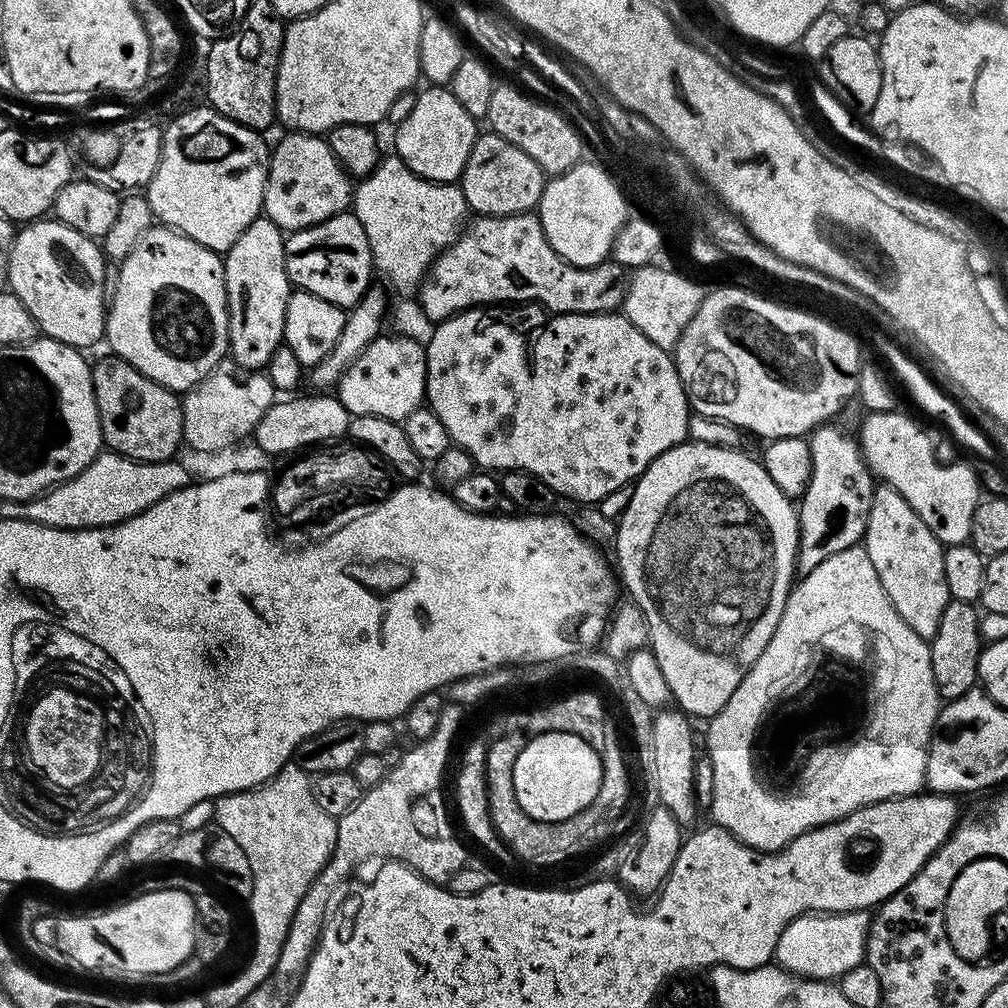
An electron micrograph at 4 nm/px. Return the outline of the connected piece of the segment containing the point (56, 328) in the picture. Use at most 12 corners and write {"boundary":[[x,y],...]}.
{"boundary":[[55,218],[21,228],[7,287],[47,339],[106,336],[101,245]]}

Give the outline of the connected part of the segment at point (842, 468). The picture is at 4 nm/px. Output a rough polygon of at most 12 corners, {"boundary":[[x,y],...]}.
{"boundary":[[807,437],[797,577],[864,539],[874,491],[859,443]]}

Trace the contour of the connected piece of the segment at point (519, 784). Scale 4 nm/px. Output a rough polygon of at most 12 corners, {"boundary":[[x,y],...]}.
{"boundary":[[533,735],[514,763],[526,814],[558,823],[586,809],[604,766],[588,740]]}

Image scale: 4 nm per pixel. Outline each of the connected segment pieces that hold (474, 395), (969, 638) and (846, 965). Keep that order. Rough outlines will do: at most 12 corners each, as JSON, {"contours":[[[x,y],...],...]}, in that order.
{"contours":[[[468,308],[427,407],[473,465],[596,506],[688,440],[619,311]],[[949,599],[930,642],[941,701],[978,684],[981,613]],[[867,911],[805,914],[775,963],[835,981],[865,959]]]}

